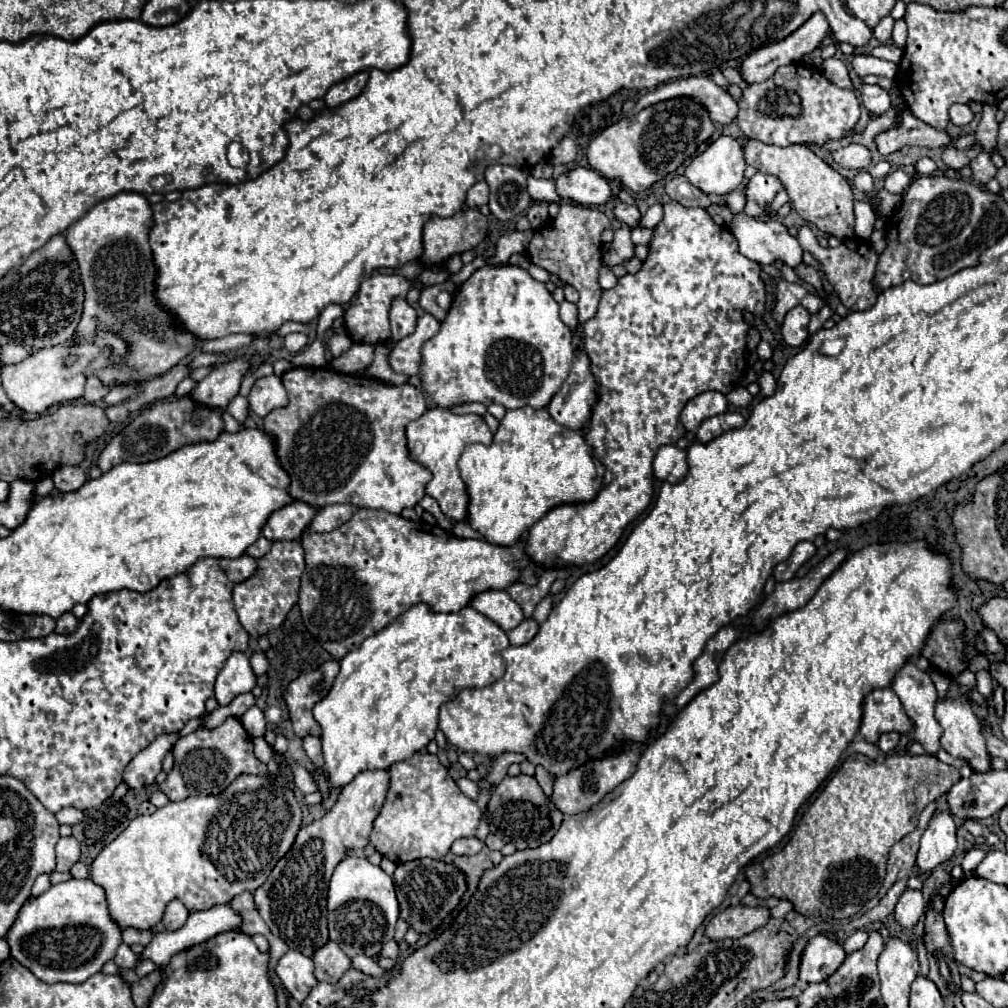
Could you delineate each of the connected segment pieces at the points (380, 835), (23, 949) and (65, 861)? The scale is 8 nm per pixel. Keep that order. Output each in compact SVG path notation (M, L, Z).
M418 751L410 759L394 763L390 767L390 785L386 793L386 801L374 821L374 831L370 835L370 843L376 851L380 851L384 857L394 861L396 865L408 863L414 859L444 859L450 853L450 847L460 837L474 837L478 821L482 817L482 811L478 809L476 801L466 797L456 781L450 777L448 769L440 763L440 759L428 751Z
M70 879L58 885L52 885L48 891L44 891L38 897L28 899L14 925L6 933L6 941L10 947L10 957L16 959L20 965L30 969L38 979L46 983L84 983L94 973L102 971L104 963L114 959L118 945L122 943L122 931L112 921L108 907L106 907L106 895L104 889L94 885L90 879Z
M70 835L70 837L62 837L56 845L56 871L68 873L70 867L80 859L80 843Z

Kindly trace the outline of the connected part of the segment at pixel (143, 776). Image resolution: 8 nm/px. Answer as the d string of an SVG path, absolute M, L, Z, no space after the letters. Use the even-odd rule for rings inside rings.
M162 733L156 737L142 753L130 761L130 765L124 769L124 781L136 789L154 783L156 775L162 771L162 761L168 751L172 751L174 743L178 741L178 733Z

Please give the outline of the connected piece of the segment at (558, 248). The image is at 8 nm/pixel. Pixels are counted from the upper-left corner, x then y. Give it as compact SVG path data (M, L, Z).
M562 203L560 213L552 219L546 229L536 229L528 245L530 261L548 273L556 275L562 283L572 285L580 293L578 305L578 327L574 335L584 339L584 323L596 315L602 289L598 283L598 271L604 267L602 259L602 231L610 227L608 217L594 207L580 207L574 203Z

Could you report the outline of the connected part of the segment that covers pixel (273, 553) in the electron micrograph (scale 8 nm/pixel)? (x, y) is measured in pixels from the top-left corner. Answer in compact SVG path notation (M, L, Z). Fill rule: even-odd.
M274 541L272 549L258 559L258 569L254 577L234 587L234 605L242 627L252 637L266 635L270 629L276 629L286 619L288 611L298 601L300 577L304 571L304 549L298 541Z

